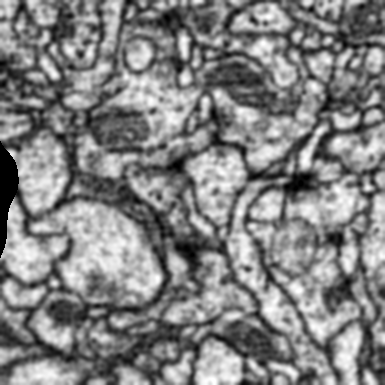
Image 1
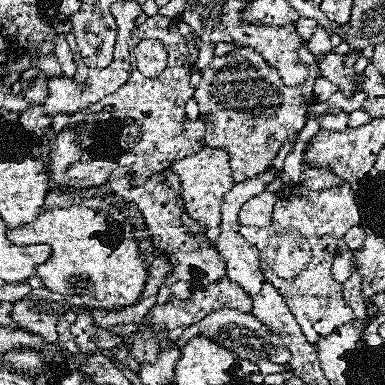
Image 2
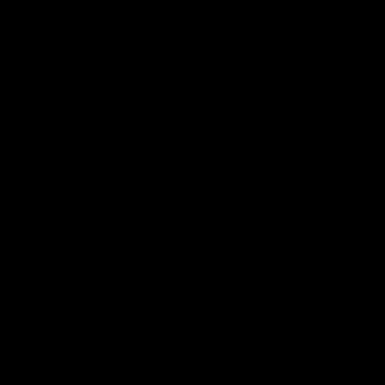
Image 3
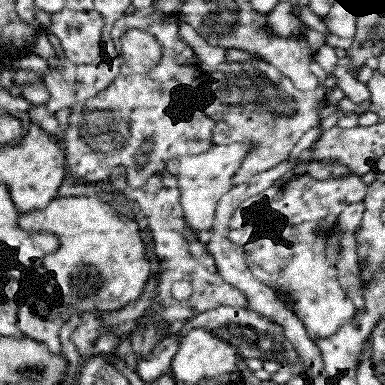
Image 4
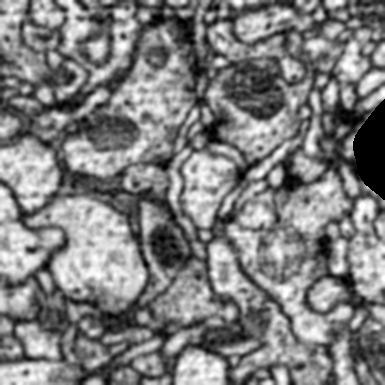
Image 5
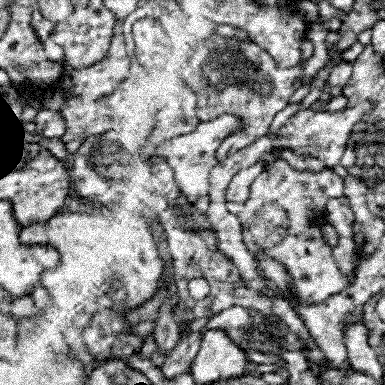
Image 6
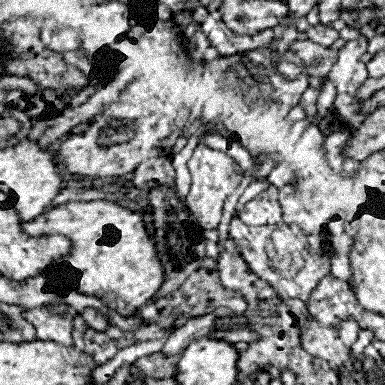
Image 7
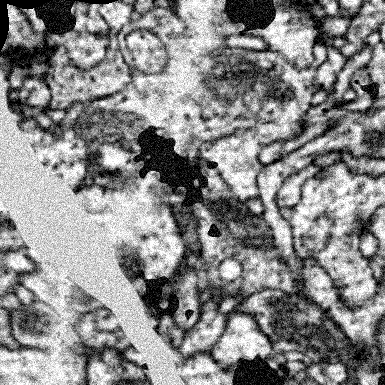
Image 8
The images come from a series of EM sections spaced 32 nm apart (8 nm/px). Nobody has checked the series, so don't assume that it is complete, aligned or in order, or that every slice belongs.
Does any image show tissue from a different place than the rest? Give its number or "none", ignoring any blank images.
none

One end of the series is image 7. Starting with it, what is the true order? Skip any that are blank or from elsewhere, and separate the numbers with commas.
7, 5, 1, 2, 4, 6, 8

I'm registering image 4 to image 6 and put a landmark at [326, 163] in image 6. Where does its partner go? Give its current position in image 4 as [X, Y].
[356, 173]

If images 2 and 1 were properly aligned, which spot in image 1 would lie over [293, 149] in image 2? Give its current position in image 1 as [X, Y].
[306, 145]

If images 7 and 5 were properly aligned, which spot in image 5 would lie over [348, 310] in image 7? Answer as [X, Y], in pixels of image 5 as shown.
[343, 299]

